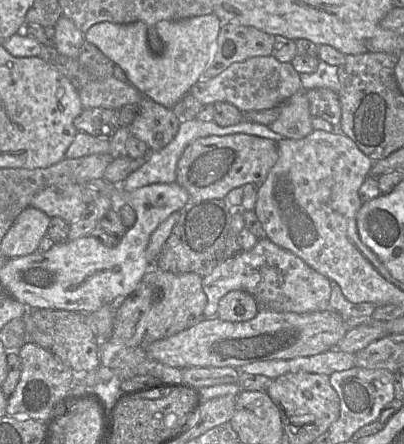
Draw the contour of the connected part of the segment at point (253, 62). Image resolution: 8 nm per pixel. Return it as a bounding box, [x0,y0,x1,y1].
[189,56,303,112]

